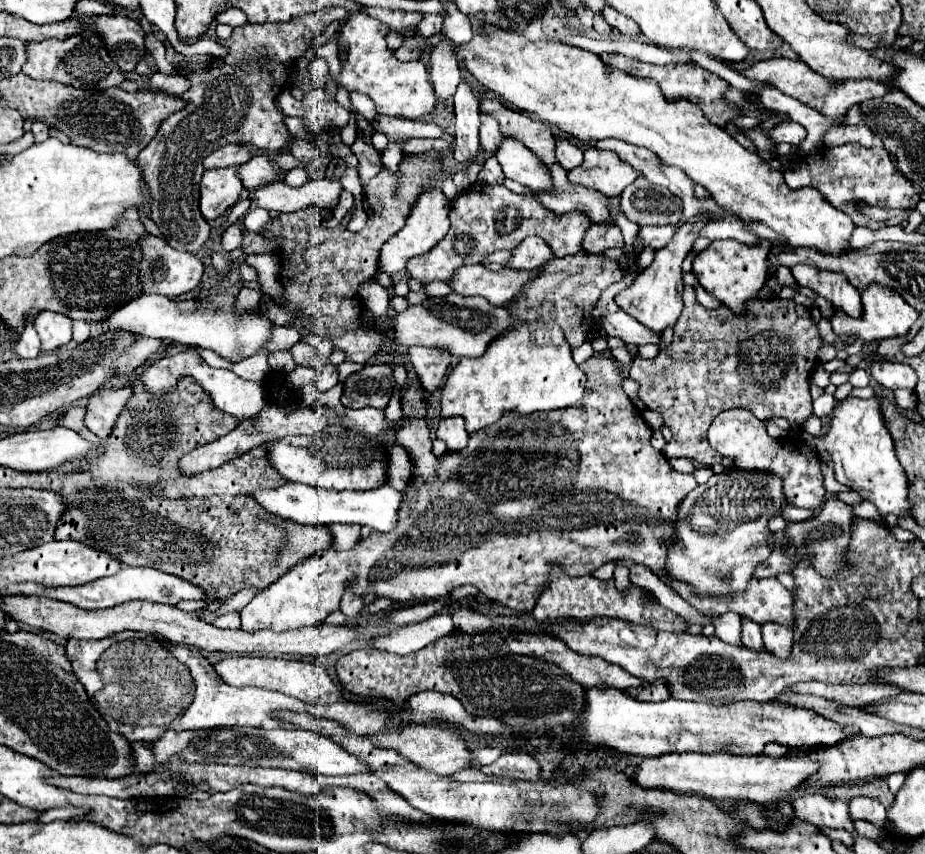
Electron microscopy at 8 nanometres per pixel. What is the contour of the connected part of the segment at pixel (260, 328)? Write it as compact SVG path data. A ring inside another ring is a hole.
M227 292L209 296L205 300L185 300L175 302L171 298L159 296L159 294L143 294L139 298L133 298L127 302L127 306L121 306L103 322L109 330L123 330L131 332L135 336L145 338L159 338L159 340L171 340L185 346L199 346L199 348L211 348L217 354L221 354L229 362L239 362L251 354L257 354L259 350L265 350L269 356L269 366L273 370L291 372L295 368L293 356L289 350L281 352L269 352L265 348L265 340L271 338L271 322L265 314L251 314L245 312L241 320L233 320L233 304L235 298Z

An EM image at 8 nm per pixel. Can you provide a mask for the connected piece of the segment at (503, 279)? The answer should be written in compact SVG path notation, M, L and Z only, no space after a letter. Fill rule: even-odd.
M481 264L463 266L455 272L451 288L463 296L483 296L495 306L511 304L523 296L523 288L537 276L537 270L511 270L491 272Z

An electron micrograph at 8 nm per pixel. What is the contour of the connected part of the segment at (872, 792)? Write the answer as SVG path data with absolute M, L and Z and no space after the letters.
M873 778L871 782L867 782L867 796L879 800L885 808L889 808L889 804L895 800L895 794L889 790L885 778Z

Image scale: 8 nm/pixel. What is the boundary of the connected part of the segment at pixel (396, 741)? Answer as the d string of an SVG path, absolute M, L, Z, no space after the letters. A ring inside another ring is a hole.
M407 724L407 726L399 726L399 728L385 728L379 730L373 736L367 736L375 746L379 748L389 748L395 750L397 754L401 754L403 758L407 758L411 764L427 770L427 772L435 772L441 776L451 776L467 766L471 766L475 762L472 752L467 750L463 736L455 734L451 728L445 726L423 726L423 724Z

